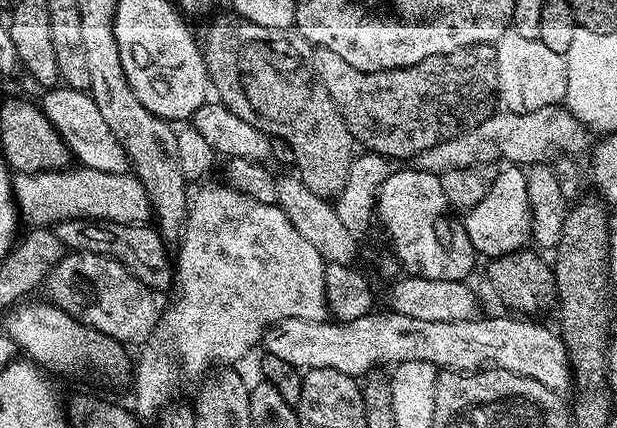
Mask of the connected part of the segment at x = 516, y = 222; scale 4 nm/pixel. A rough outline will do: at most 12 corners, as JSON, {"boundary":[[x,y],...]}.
{"boundary":[[504,167],[462,224],[484,259],[532,236],[527,172]]}

